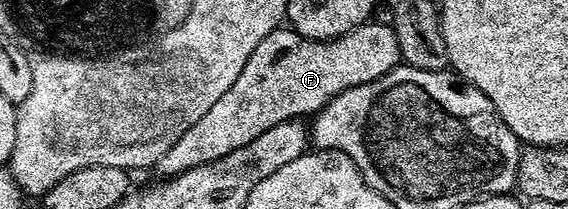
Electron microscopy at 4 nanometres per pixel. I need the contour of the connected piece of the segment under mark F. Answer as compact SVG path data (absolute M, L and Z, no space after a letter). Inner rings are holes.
M377 19L355 27L341 37L336 37L330 41L312 41L303 35L299 35L292 27L278 27L275 31L271 31L271 35L267 35L267 39L263 39L259 43L259 47L255 47L255 51L251 51L247 63L243 63L243 71L239 71L239 79L235 79L235 83L231 83L231 87L227 87L227 91L223 91L223 95L219 95L219 99L215 99L215 103L211 103L207 115L203 115L203 119L199 119L199 123L191 123L191 127L187 131L183 131L183 135L179 135L179 139L175 139L175 143L167 151L167 155L163 155L157 160L156 172L159 171L161 173L158 174L171 178L176 177L177 174L183 171L187 171L191 167L199 167L203 163L211 163L215 159L223 159L223 155L231 155L231 151L239 151L239 147L247 147L247 143L251 143L251 139L259 139L259 135L263 135L263 131L271 131L271 127L275 127L284 121L305 119L310 115L315 115L326 103L331 99L335 99L335 95L339 95L351 87L359 87L363 83L371 83L383 75L387 75L400 64L402 64L402 60L401 52L399 51L399 39L395 35L392 24L385 23L385 25L380 25Z

